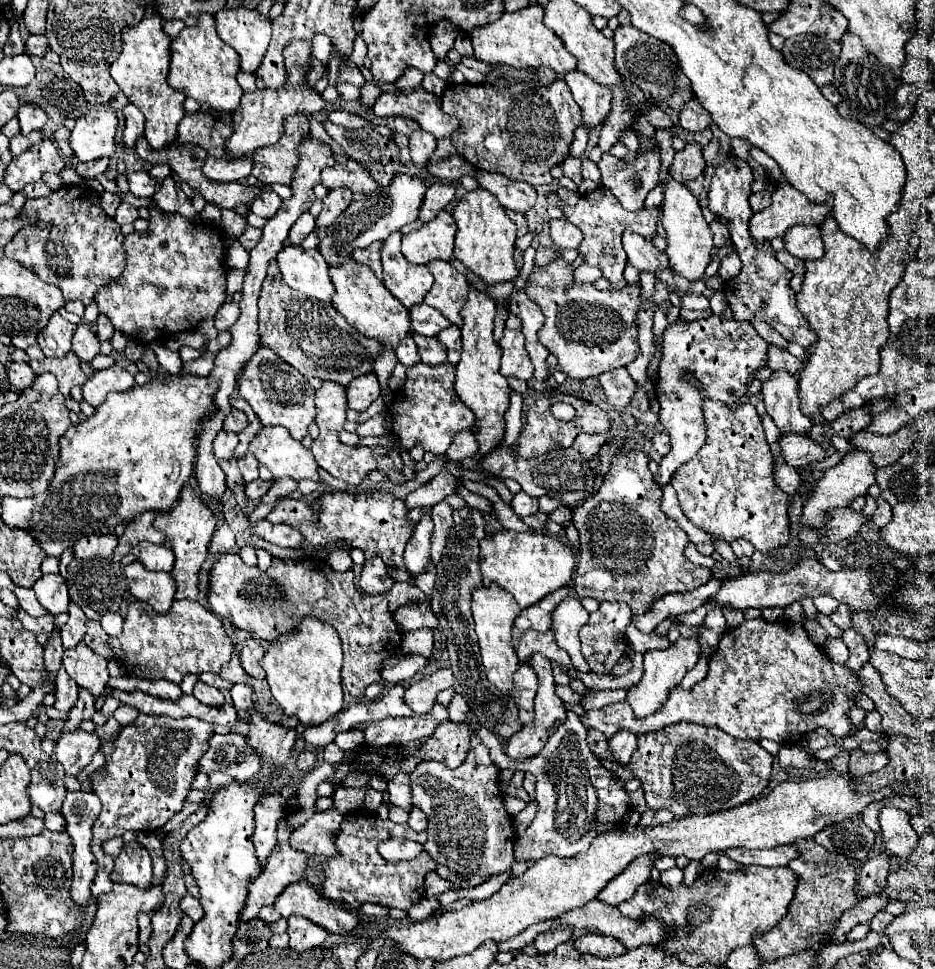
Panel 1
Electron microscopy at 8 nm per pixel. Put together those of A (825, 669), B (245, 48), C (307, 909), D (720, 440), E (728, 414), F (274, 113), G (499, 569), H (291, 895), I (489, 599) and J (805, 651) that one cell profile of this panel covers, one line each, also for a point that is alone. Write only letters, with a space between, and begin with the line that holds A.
A J
B
C H
D E
F
G
I

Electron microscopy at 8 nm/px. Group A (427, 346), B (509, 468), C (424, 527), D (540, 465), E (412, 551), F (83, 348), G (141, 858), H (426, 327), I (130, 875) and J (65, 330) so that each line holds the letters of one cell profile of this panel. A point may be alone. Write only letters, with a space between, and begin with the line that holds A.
A
B D
C E
F
G I
H
J

